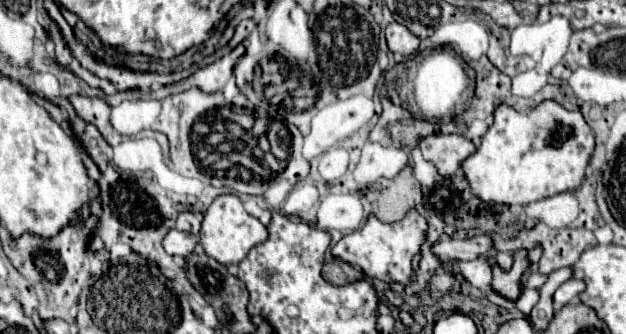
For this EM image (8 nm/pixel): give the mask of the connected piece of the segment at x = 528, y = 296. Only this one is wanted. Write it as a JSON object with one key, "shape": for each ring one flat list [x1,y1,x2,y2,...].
{"shape":[[522,289,522,293,520,293,520,297,516,299,516,307,524,313,524,315,528,315,530,313,530,309,538,303,538,299,540,299,540,293,538,293,538,289]]}

